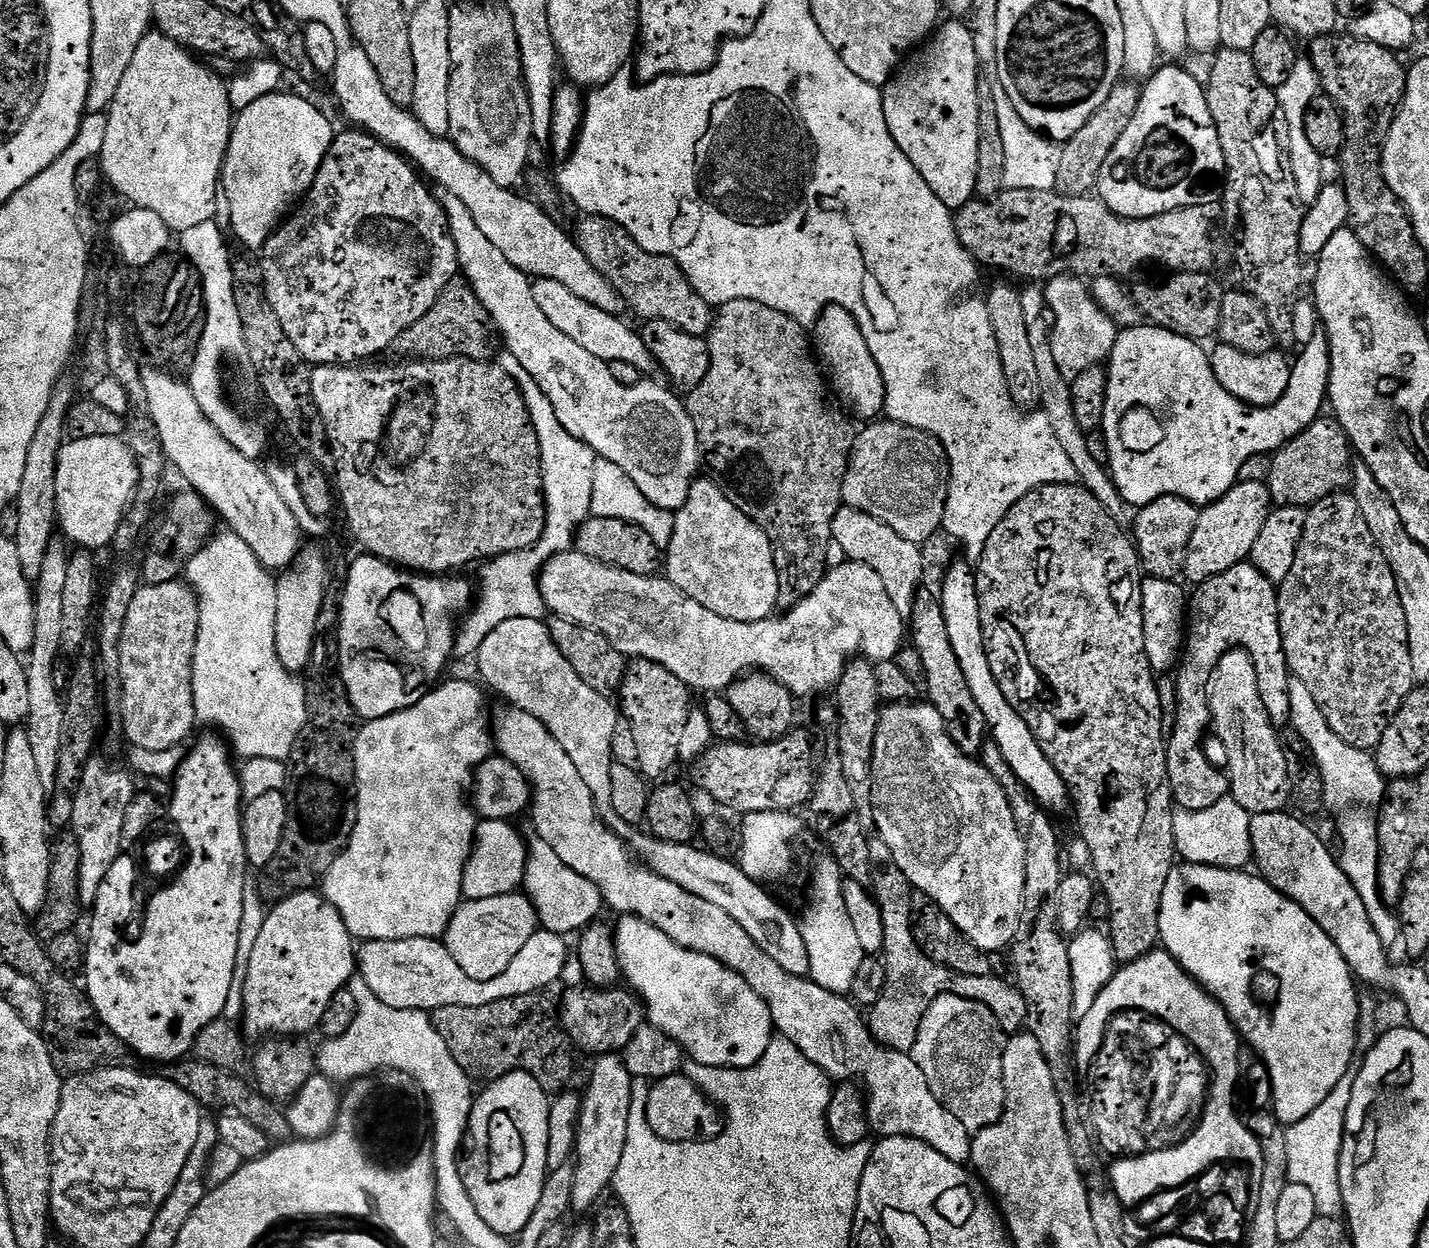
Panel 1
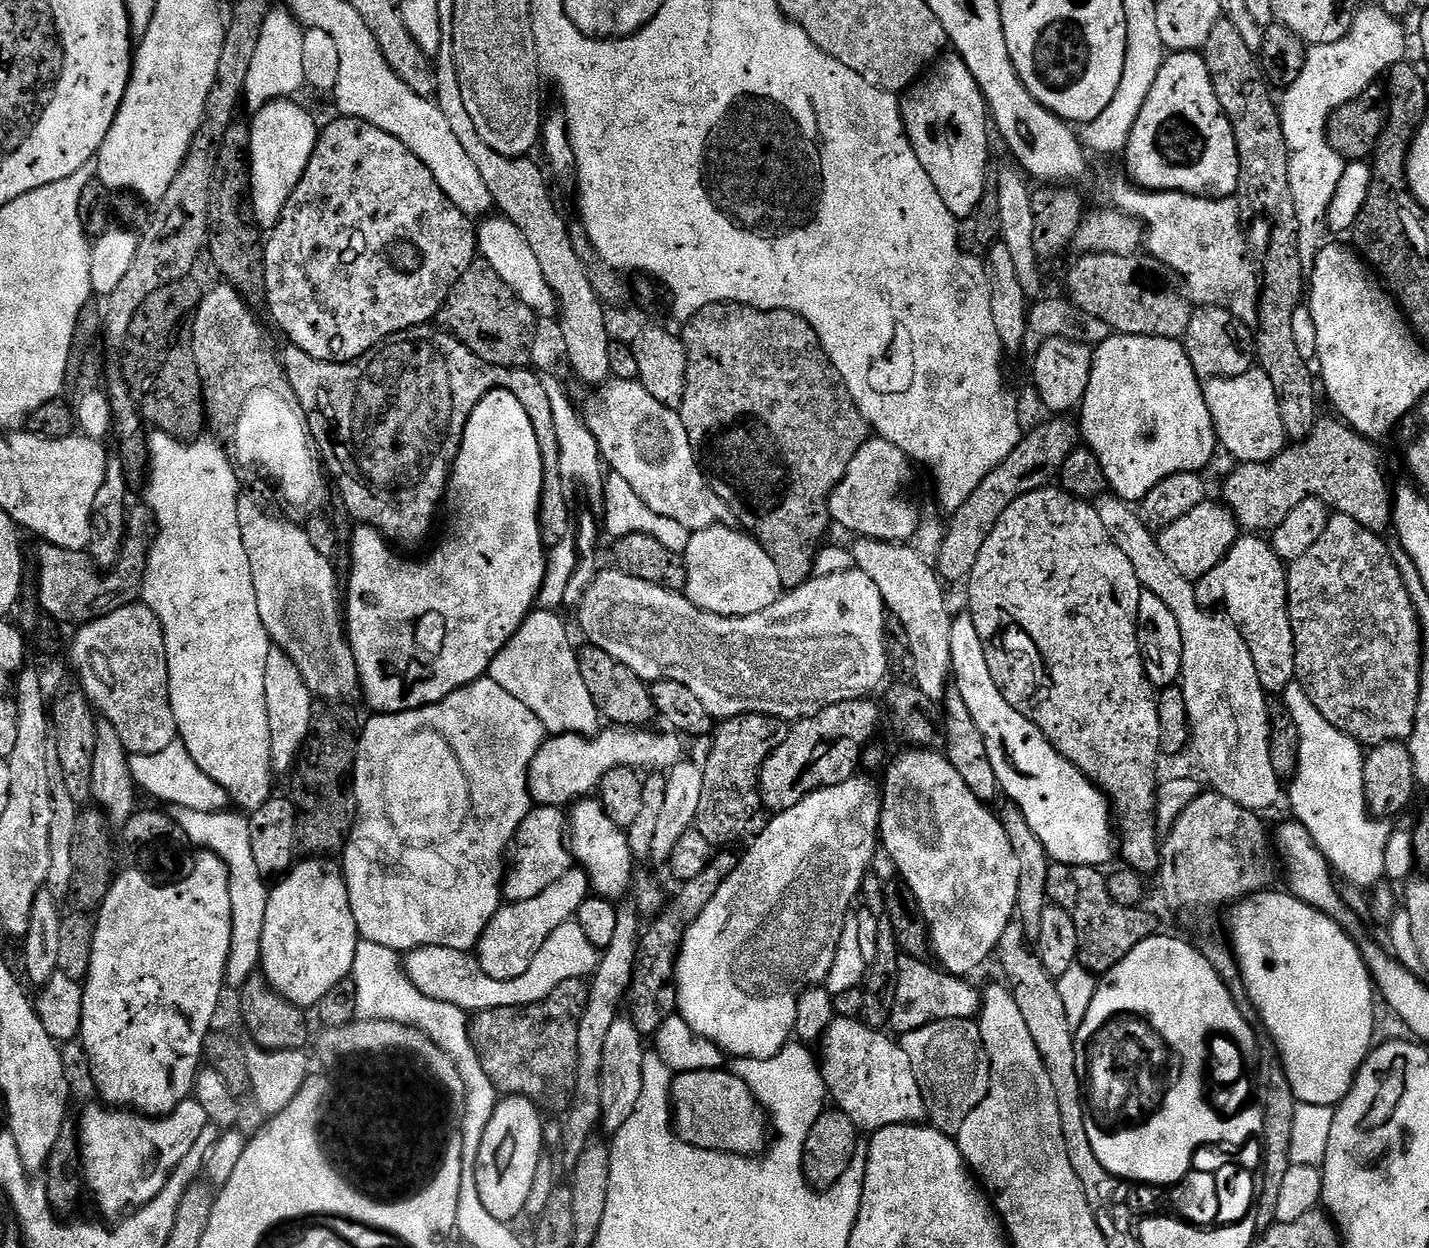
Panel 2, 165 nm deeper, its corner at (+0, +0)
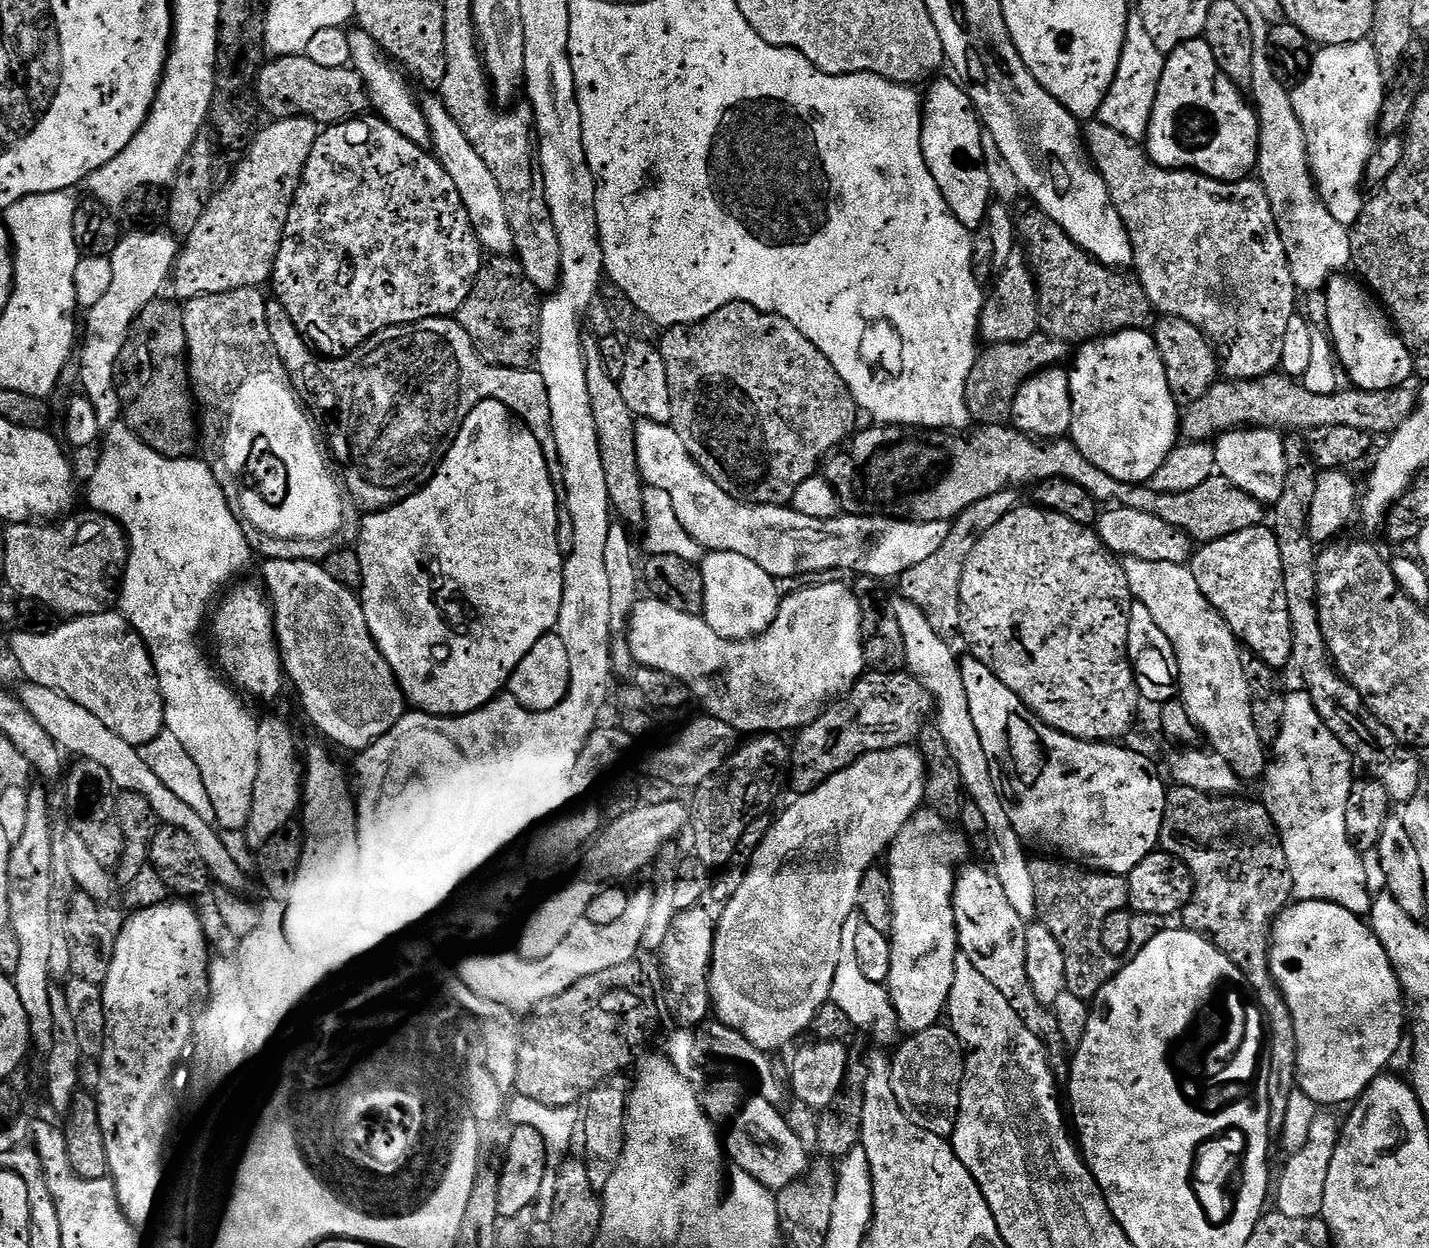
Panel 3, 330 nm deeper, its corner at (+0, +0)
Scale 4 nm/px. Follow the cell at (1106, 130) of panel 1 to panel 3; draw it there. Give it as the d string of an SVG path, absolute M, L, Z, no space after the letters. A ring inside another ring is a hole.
M1013 254L999 269L992 286L992 292L990 288L980 315L979 339L985 345L991 346L1006 342L1020 342L1037 335L1041 331L1040 292L1036 288L1033 265L1024 264L1020 254Z

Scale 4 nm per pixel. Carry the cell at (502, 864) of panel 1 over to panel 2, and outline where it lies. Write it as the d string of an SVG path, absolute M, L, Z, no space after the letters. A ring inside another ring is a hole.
M533 807L526 814L510 852L510 863L504 873L503 899L513 904L527 902L529 898L542 894L542 890L554 886L554 882L572 867L574 857L566 835L565 813L558 808Z

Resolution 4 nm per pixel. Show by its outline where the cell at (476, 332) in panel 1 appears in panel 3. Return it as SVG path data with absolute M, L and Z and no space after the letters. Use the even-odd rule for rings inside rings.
M492 256L481 263L458 319L466 334L470 334L476 355L484 363L528 370L533 367L536 349L540 346L541 303L541 293L524 274L519 260L512 256Z

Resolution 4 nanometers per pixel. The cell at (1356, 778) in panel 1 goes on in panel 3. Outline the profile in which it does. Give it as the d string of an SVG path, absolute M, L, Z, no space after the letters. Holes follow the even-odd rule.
M1297 690L1297 692L1289 691L1286 696L1286 710L1284 711L1284 721L1280 724L1279 733L1274 741L1274 747L1270 752L1270 763L1266 768L1266 781L1268 785L1264 788L1264 797L1262 803L1264 808L1270 814L1270 818L1274 822L1274 826L1280 835L1282 846L1286 850L1286 862L1290 866L1290 874L1292 875L1292 895L1297 901L1301 900L1325 900L1331 904L1342 906L1346 910L1350 910L1350 914L1364 918L1371 913L1374 892L1368 889L1368 884L1364 881L1364 860L1360 849L1353 846L1348 837L1346 830L1346 806L1350 802L1350 794L1354 783L1354 775L1352 776L1352 767L1354 761L1352 755L1348 753L1342 746L1342 742L1338 742L1338 738L1334 738L1334 734L1330 734L1330 730L1326 726L1326 722L1322 722L1322 718L1318 714L1318 710L1314 708L1314 702L1308 696L1307 692Z

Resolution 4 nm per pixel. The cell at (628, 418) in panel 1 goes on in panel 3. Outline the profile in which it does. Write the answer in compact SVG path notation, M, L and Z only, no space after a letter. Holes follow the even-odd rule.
M637 419L636 421L636 453L638 454L638 470L647 487L658 487L670 494L674 504L675 520L682 522L682 530L694 538L701 548L708 552L729 552L742 554L742 558L750 558L757 566L762 566L766 574L785 582L791 576L812 576L815 572L832 572L841 568L844 572L852 572L856 576L873 576L875 580L887 582L891 578L899 578L910 566L918 566L918 562L930 558L936 553L938 546L946 542L949 521L914 522L913 520L893 520L882 516L849 516L841 514L832 520L806 518L806 514L798 514L791 506L778 504L744 504L741 500L730 498L722 486L715 484L690 458L690 450L686 450L686 442L674 431L671 424L659 424L653 420Z

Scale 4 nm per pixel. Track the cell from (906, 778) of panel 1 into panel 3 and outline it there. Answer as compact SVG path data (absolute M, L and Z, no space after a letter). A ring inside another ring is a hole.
M921 810L908 819L902 830L898 830L886 853L886 861L888 860L886 871L894 914L890 933L892 942L890 974L886 987L901 1029L908 1034L921 1032L941 1023L948 1007L960 952L960 935L956 932L956 914L952 909L952 895L958 869L969 859L968 848L970 849L969 837L955 823L949 822L939 812Z

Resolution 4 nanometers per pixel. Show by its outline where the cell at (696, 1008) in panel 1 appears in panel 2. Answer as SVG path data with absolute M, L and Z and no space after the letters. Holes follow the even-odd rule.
M860 774L855 778L842 782L838 786L830 786L829 788L819 788L814 794L810 794L806 798L802 798L802 802L798 802L798 806L794 806L785 812L777 812L771 817L772 821L765 826L760 832L760 837L753 842L748 848L748 853L743 853L740 864L734 870L734 874L730 874L730 878L726 878L726 882L722 882L722 886L718 886L718 894L714 894L714 898L710 898L710 902L706 906L706 910L702 910L702 914L698 917L689 928L684 931L684 941L680 943L680 954L676 957L676 1002L678 1005L678 1014L688 1023L688 1025L697 1032L702 1038L706 1038L710 1042L714 1042L721 1048L725 1054L732 1058L739 1058L741 1060L769 1060L774 1058L774 1054L778 1054L790 1043L793 1039L796 1030L796 1015L798 1014L798 998L806 989L813 986L820 986L827 981L830 970L834 966L834 958L838 954L838 946L840 939L844 933L844 929L848 927L850 913L848 911L852 908L852 903L857 903L858 897L861 895L864 887L864 878L869 875L872 864L872 859L876 856L876 848L878 852L878 837L880 834L880 794L881 789L878 787L874 779L867 775Z

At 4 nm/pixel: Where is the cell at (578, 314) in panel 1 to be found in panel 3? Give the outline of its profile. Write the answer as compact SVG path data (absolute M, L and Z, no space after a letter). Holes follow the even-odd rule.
M432 94L425 96L428 97L422 100L422 107L428 123L431 151L454 181L481 249L492 256L512 256L516 250L514 230L510 230L510 218L506 218L506 201L502 199L502 190L498 190L498 182L494 182L494 174L490 174L490 169L486 162L482 162L478 150L470 146L466 134L462 134L462 126L458 126L458 122L450 118L443 100Z

